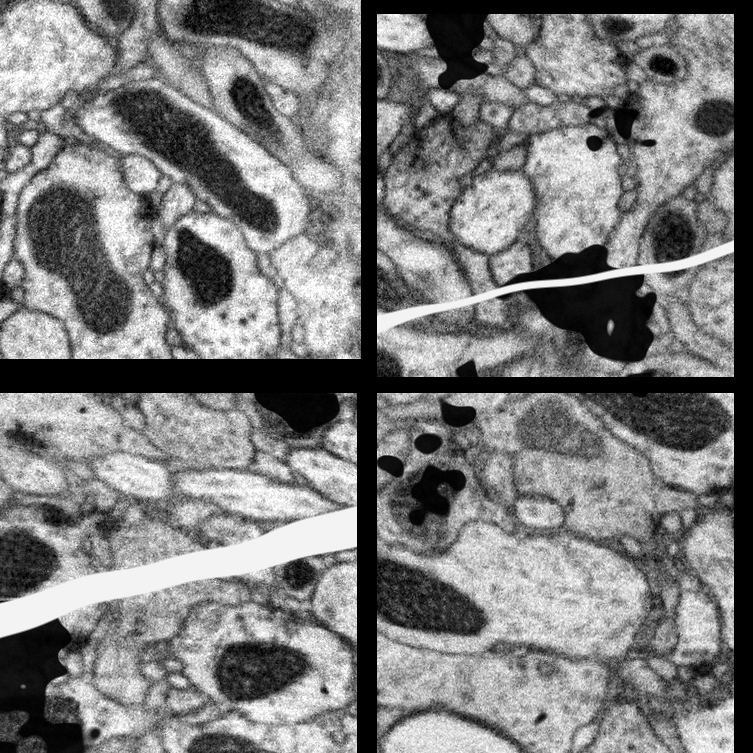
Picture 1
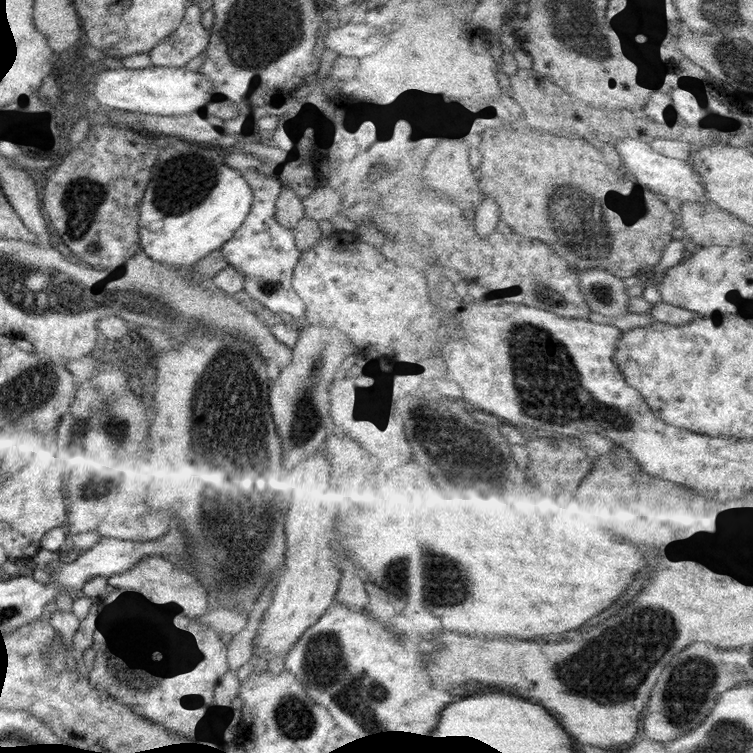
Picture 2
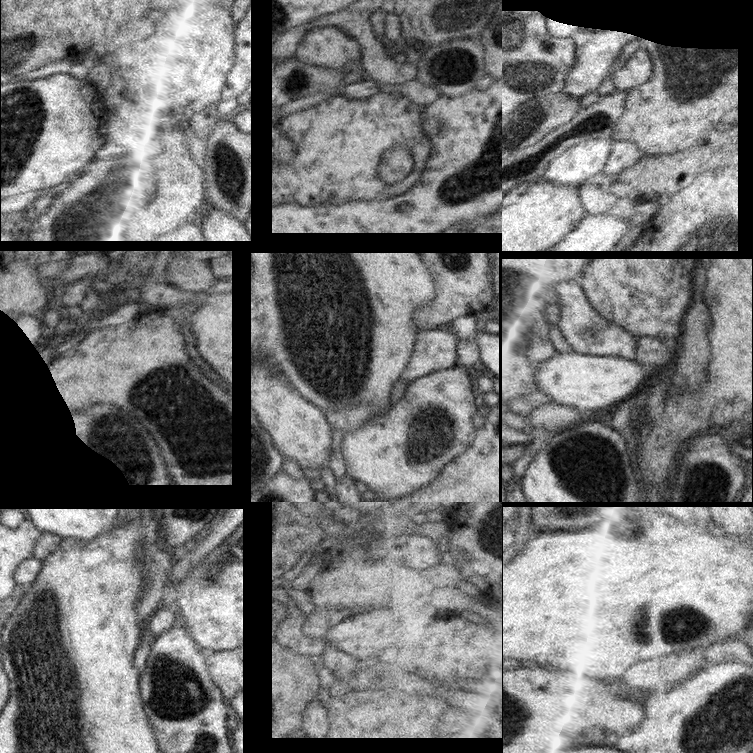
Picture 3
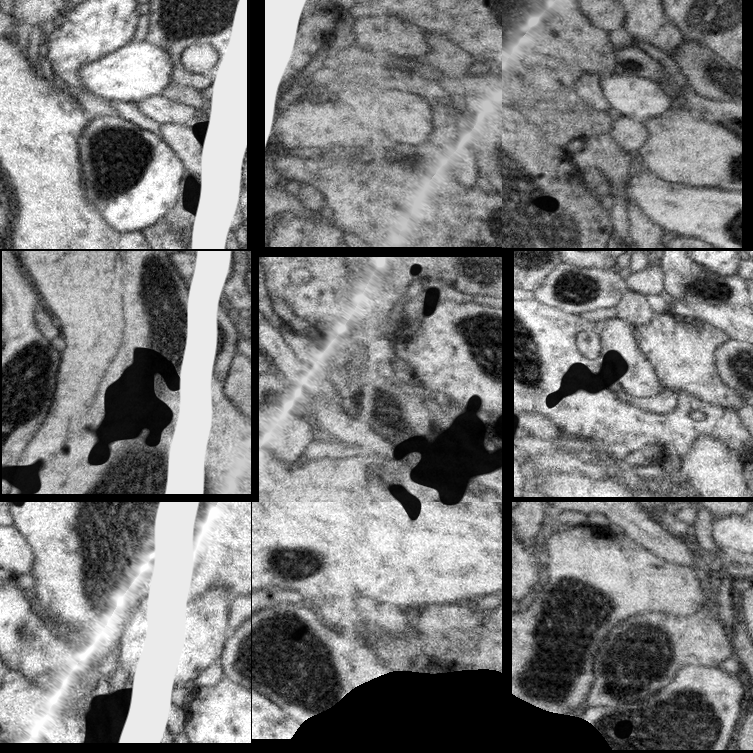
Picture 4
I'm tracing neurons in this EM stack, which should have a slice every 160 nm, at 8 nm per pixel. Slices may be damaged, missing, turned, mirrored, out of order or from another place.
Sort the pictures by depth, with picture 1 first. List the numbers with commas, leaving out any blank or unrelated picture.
1, 2, 3, 4

